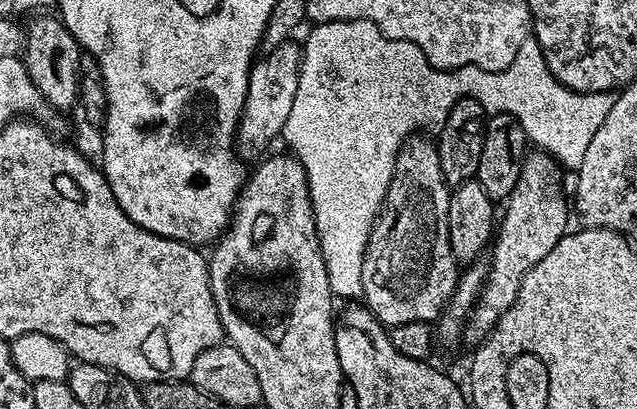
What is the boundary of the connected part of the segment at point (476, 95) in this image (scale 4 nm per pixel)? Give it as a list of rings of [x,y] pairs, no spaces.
[[[332,23],[329,25],[315,25],[312,33],[308,35],[307,42],[302,42],[303,62],[299,68],[299,82],[297,83],[297,95],[293,99],[293,107],[289,110],[289,119],[285,123],[281,134],[282,140],[287,140],[290,152],[301,163],[301,167],[307,176],[309,183],[309,195],[311,196],[311,206],[315,216],[315,226],[317,227],[317,239],[321,243],[321,255],[325,259],[325,271],[329,275],[329,287],[336,298],[351,297],[347,299],[359,299],[363,296],[363,284],[361,283],[361,263],[365,263],[365,247],[369,243],[371,229],[375,225],[375,218],[379,215],[379,208],[383,206],[385,195],[389,191],[389,183],[393,179],[395,170],[395,160],[399,158],[399,151],[405,142],[418,129],[438,130],[439,126],[445,123],[449,111],[462,97],[472,97],[481,103],[481,107],[488,115],[507,113],[520,123],[524,129],[526,140],[530,142],[536,150],[551,154],[562,166],[564,170],[571,169],[577,171],[581,167],[581,159],[585,159],[585,151],[589,148],[589,143],[593,140],[593,135],[597,135],[597,129],[601,123],[605,123],[605,117],[613,107],[615,97],[611,93],[575,93],[572,89],[565,88],[553,74],[545,63],[545,55],[541,47],[533,39],[521,43],[521,51],[501,71],[485,71],[476,65],[466,65],[460,69],[439,69],[425,59],[425,55],[413,43],[408,41],[395,41],[392,37],[386,37],[376,25],[370,23]]]

